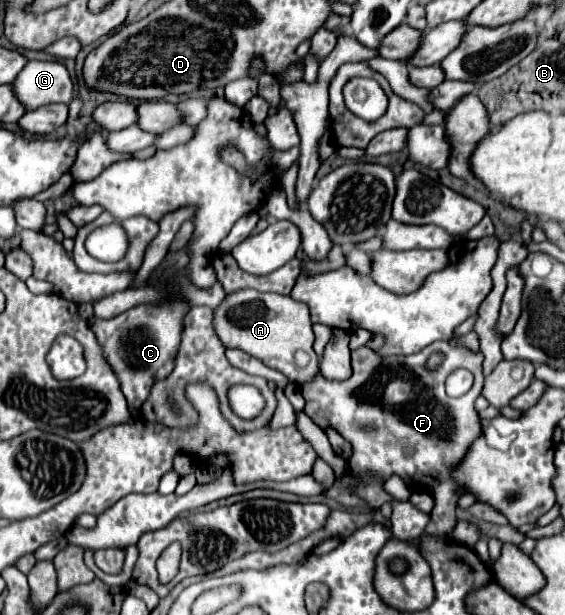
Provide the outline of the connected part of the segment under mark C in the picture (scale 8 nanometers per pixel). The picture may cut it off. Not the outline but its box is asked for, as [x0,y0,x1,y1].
[92,300,188,414]

